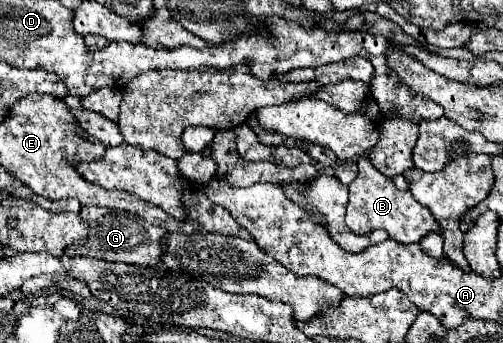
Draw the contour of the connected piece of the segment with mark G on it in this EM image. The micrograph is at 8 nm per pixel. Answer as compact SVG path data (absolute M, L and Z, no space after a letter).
M82 207L80 215L90 225L88 241L82 247L72 245L70 249L66 249L66 255L70 255L70 257L88 255L88 257L96 257L96 259L122 261L122 263L130 263L130 265L142 265L142 267L150 267L160 261L160 255L162 255L160 239L166 231L150 225L142 217L138 217L134 213L122 213L122 211L114 211L114 209L102 209L102 207Z

